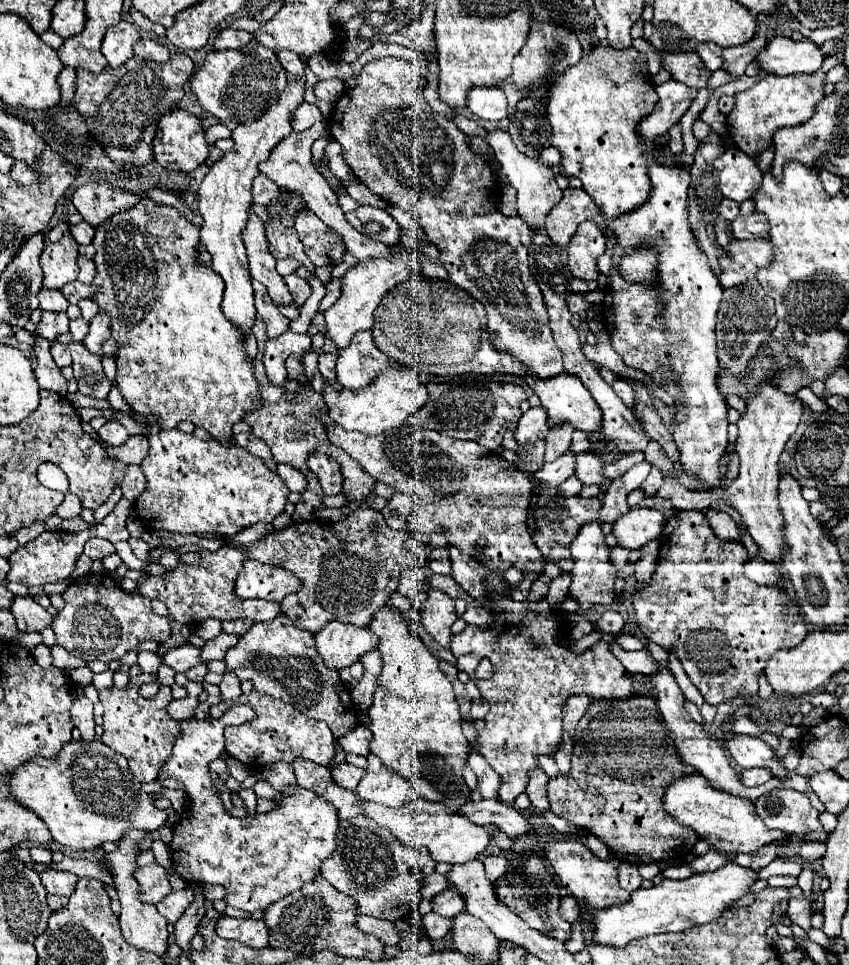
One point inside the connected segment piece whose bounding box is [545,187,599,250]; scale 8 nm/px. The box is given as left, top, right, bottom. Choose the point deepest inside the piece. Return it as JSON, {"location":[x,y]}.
{"location":[576,206]}

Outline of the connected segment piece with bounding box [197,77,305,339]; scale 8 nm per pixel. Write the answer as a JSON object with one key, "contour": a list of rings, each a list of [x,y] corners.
{"contour":[[[289,77],[289,83],[285,91],[279,97],[279,103],[271,107],[263,117],[249,125],[239,125],[233,129],[233,141],[235,151],[225,153],[221,161],[217,161],[207,177],[203,179],[199,187],[199,213],[203,217],[201,227],[201,243],[205,251],[211,255],[213,269],[223,277],[225,281],[225,297],[221,303],[223,313],[227,319],[237,325],[237,329],[245,335],[245,339],[251,333],[251,327],[255,323],[255,295],[253,295],[253,281],[247,269],[247,255],[245,245],[241,241],[241,231],[247,223],[247,209],[251,205],[251,183],[253,177],[259,173],[259,163],[267,161],[271,155],[271,149],[279,145],[283,137],[287,137],[293,127],[289,123],[289,113],[303,101],[305,93],[305,79]]]}

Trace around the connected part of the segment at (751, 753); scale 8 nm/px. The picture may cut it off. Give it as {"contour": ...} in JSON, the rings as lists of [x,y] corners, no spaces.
{"contour":[[[737,715],[727,717],[721,725],[723,745],[731,753],[731,757],[745,769],[769,767],[773,775],[785,777],[787,775],[785,763],[781,759],[777,759],[775,751],[765,741],[761,741],[759,737],[753,737],[753,735],[733,733],[733,717],[737,717]]]}

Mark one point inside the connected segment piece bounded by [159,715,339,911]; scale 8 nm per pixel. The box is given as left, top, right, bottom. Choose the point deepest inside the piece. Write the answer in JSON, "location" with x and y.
{"location":[262,857]}

